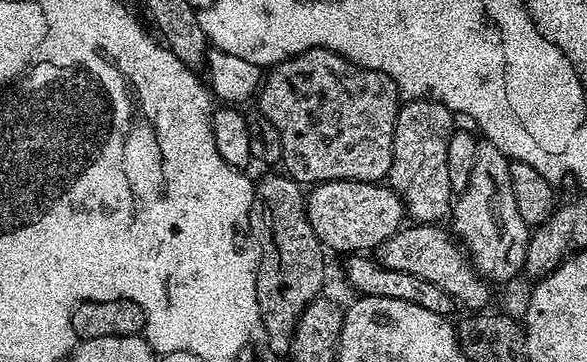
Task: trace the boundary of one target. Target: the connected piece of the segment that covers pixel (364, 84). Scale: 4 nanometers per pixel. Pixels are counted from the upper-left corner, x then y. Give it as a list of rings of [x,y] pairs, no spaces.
[[[317,46],[272,67],[264,75],[260,98],[261,113],[278,129],[282,140],[281,162],[284,173],[297,183],[316,184],[335,180],[380,183],[388,179],[392,162],[392,137],[395,136],[399,109],[399,91],[391,76],[356,66],[342,54]]]

